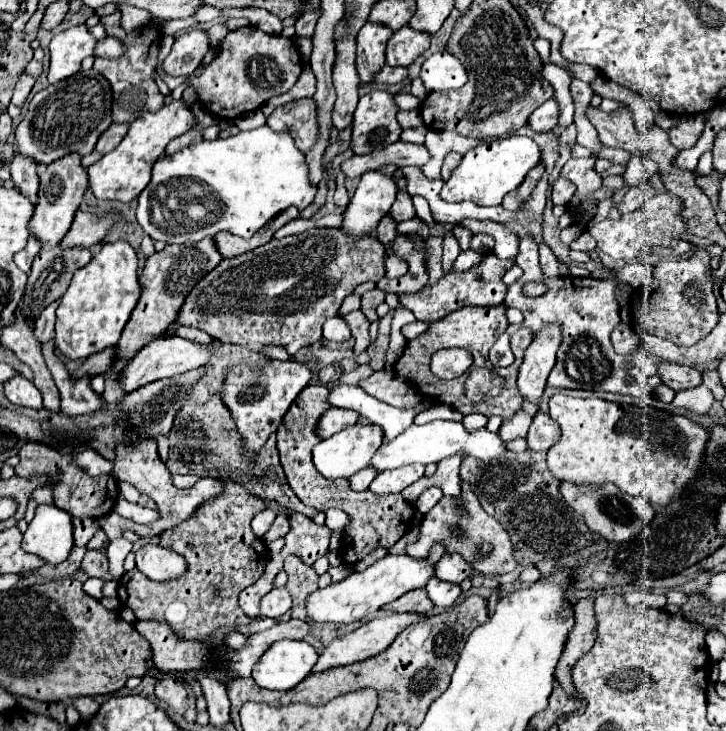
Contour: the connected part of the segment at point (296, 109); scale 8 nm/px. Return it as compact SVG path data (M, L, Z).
M300 99L276 107L274 113L266 117L266 125L272 127L272 131L290 133L296 147L302 153L306 153L316 143L316 135L318 135L316 105L312 99Z

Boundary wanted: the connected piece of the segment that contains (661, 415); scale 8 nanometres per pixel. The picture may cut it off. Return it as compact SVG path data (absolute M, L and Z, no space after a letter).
M556 393L548 401L550 417L560 425L560 439L548 449L548 467L556 479L572 483L614 483L628 495L642 495L652 505L668 505L696 479L708 429L658 409L616 405L598 397L578 399Z

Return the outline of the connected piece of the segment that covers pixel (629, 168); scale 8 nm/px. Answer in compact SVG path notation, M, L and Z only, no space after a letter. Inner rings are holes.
M636 155L636 157L632 157L632 161L626 165L624 181L626 181L626 187L628 187L628 189L630 189L630 187L634 187L634 185L638 185L638 181L640 181L640 175L642 175L642 171L644 171L642 163L644 163L644 159Z

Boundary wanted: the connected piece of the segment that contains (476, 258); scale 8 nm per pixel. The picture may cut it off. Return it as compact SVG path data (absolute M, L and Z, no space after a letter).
M468 249L466 251L462 251L460 255L456 258L456 261L454 262L454 269L456 269L456 272L462 272L470 269L472 266L475 265L475 263L479 263L484 257L483 253L478 253L476 251L473 251L471 249Z

